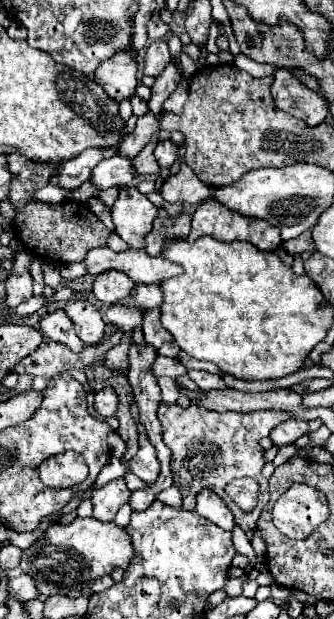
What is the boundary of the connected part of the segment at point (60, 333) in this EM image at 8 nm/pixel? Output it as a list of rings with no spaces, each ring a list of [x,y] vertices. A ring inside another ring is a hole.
[[[56,310],[48,316],[44,316],[40,326],[42,326],[42,332],[46,334],[46,338],[66,344],[66,348],[70,348],[72,352],[84,352],[86,344],[82,344],[82,340],[76,336],[74,326],[72,326],[70,318],[64,314],[64,310]]]

